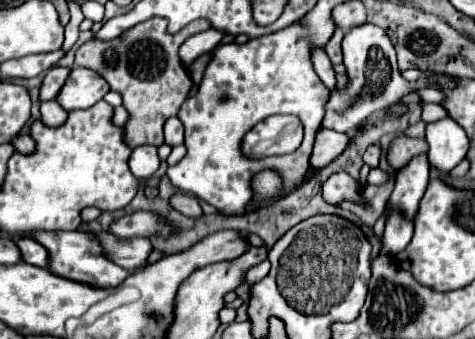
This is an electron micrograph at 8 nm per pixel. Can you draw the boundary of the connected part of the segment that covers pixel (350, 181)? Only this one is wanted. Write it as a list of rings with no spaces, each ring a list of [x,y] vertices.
[[[336,172],[324,182],[322,194],[324,194],[324,200],[328,204],[334,204],[334,206],[338,206],[342,200],[354,200],[354,202],[360,200],[362,202],[360,184],[344,172]]]

